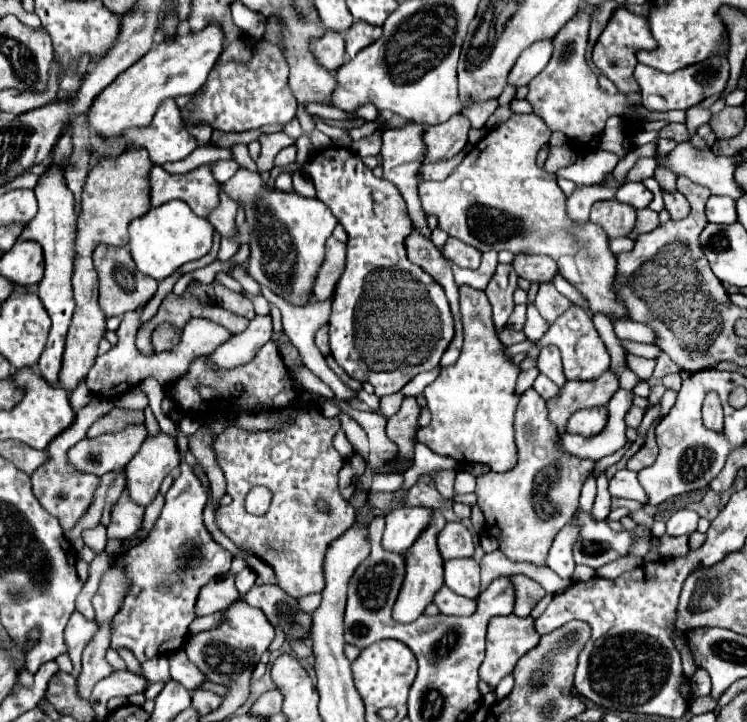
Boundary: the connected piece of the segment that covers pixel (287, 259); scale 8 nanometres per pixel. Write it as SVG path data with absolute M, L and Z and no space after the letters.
M239 168L237 174L223 184L223 190L237 202L245 204L247 224L251 228L251 256L249 256L249 276L259 282L261 286L267 286L277 296L287 300L293 306L305 306L309 302L309 296L313 294L315 278L319 272L319 266L325 260L325 240L331 236L333 228L339 224L333 212L321 204L317 198L303 198L297 192L279 192L271 190L261 184L261 176L255 172L249 172L245 168Z

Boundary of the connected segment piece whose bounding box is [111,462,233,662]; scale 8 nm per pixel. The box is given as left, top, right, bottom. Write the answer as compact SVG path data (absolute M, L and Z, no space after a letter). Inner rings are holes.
M181 462L181 474L175 478L173 486L165 494L165 506L161 510L159 520L155 522L153 530L149 532L147 540L135 546L133 550L127 552L127 556L121 560L125 566L129 578L131 578L131 590L125 596L123 608L117 612L113 618L113 632L111 632L111 646L113 648L129 648L139 662L151 660L159 654L173 654L183 648L187 636L189 636L189 626L197 618L195 614L195 602L199 590L215 576L221 576L229 572L231 566L231 552L225 552L221 544L217 544L209 530L203 524L203 510L209 500L209 488L195 476L193 468L187 462ZM161 586L169 586L169 592L161 592Z

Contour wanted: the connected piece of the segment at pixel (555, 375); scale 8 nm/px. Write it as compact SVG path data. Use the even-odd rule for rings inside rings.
M543 346L541 348L541 354L537 358L537 368L547 378L551 378L559 388L567 382L567 378L563 374L563 366L561 366L561 356L559 356L559 350L555 346Z

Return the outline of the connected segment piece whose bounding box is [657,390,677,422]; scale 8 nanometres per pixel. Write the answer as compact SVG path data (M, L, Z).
M667 390L665 394L663 394L663 398L661 398L661 412L659 412L659 416L657 416L657 422L665 416L665 414L669 414L669 410L673 408L673 404L675 404L675 398L677 398L677 392L673 392L673 390Z

